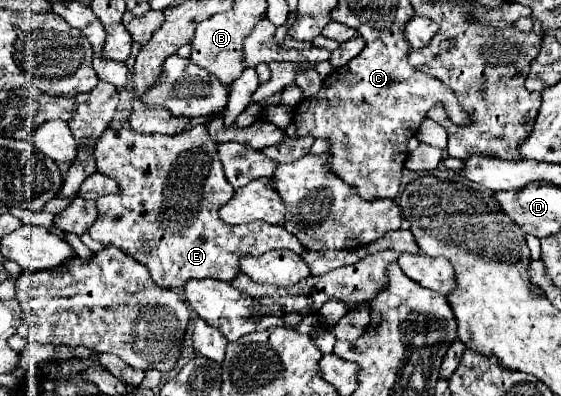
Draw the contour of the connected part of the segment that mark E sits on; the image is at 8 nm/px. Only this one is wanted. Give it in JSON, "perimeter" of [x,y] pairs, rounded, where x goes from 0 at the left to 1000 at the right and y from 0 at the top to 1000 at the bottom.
{"perimeter":[[[348,316],[337,331],[319,336],[319,346],[244,336],[237,326],[191,326],[169,366],[169,402],[176,437],[201,447],[212,467],[212,482],[173,508],[176,558],[169,558],[169,568],[159,578],[159,593],[184,619],[205,619],[223,644],[258,669],[283,725],[316,730],[337,705],[415,710],[430,689],[426,654],[437,644],[462,649],[487,629],[515,629],[522,639],[540,634],[533,604],[508,573],[476,563],[405,568],[394,558],[390,528],[412,508],[419,477],[398,442],[387,361],[373,346],[365,316]]]}

